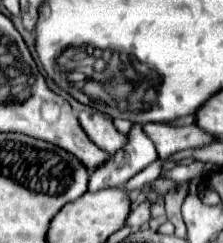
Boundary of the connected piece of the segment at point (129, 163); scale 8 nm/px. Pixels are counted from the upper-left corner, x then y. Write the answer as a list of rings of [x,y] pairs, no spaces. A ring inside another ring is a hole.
[[[132,124],[130,132],[126,134],[128,142],[124,148],[114,152],[106,162],[102,162],[90,176],[88,190],[96,192],[110,186],[126,184],[134,174],[144,170],[148,164],[158,160],[156,148],[152,140],[142,130],[142,124]]]

